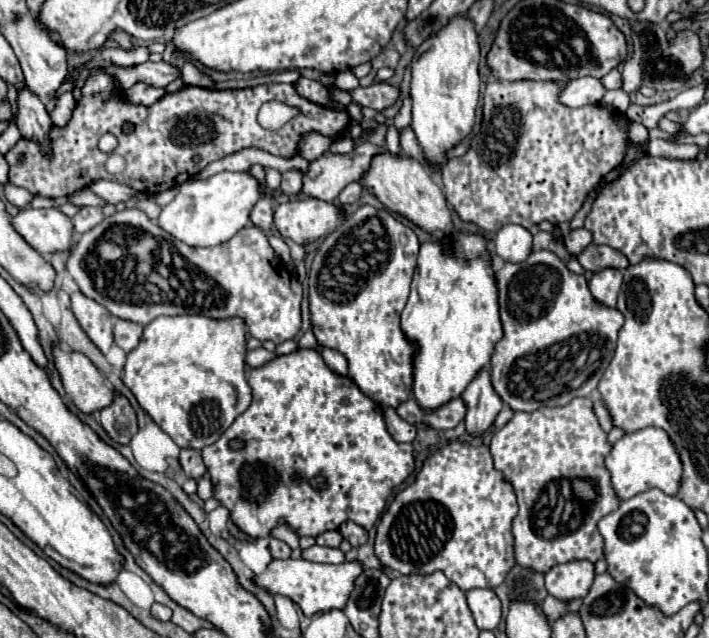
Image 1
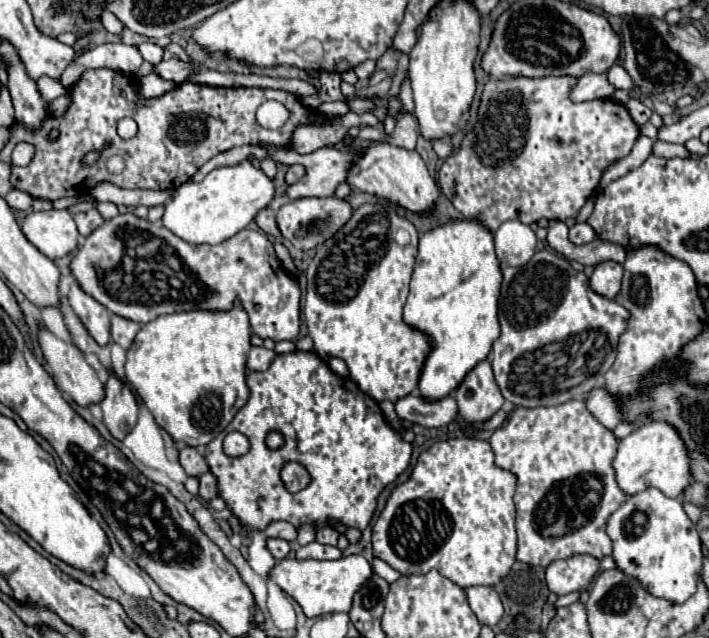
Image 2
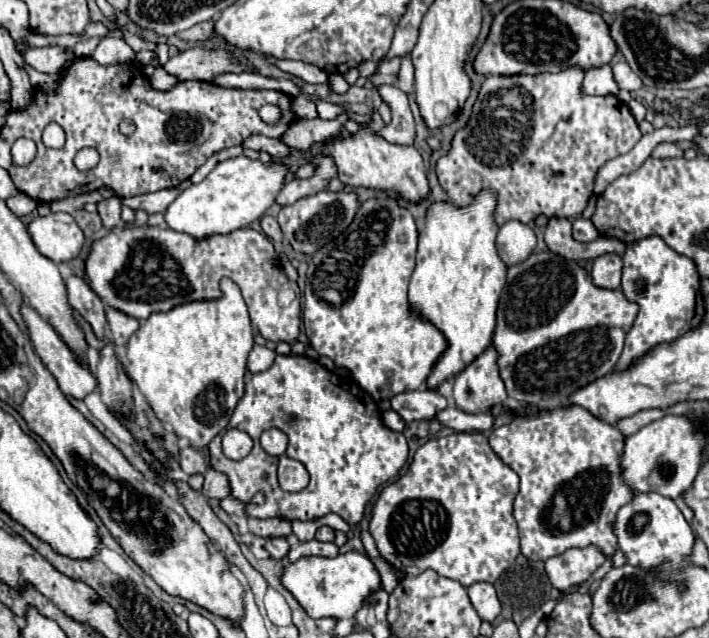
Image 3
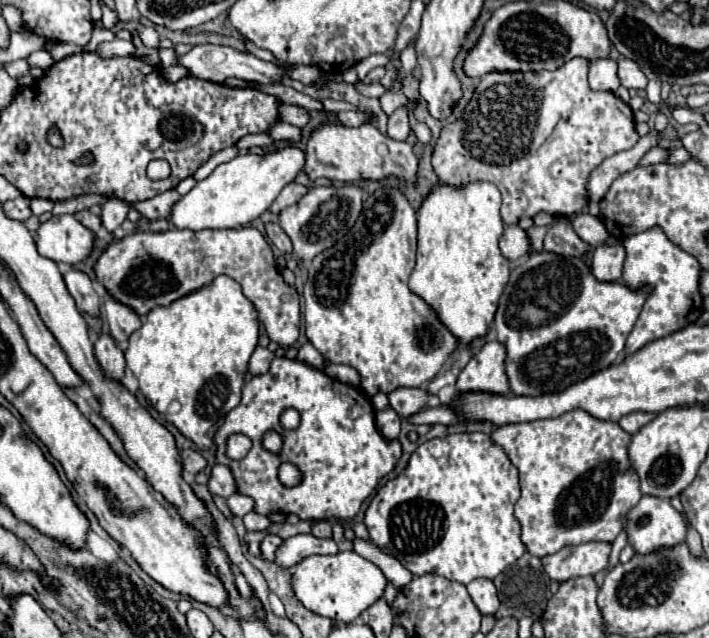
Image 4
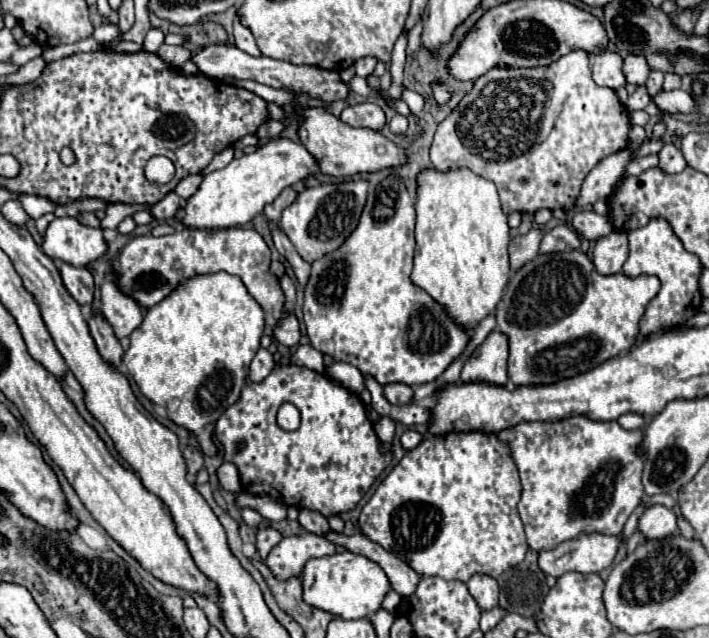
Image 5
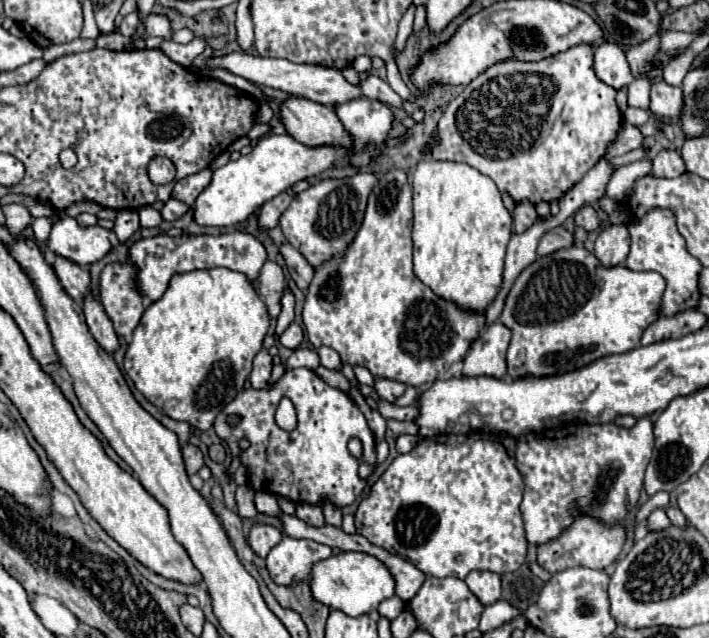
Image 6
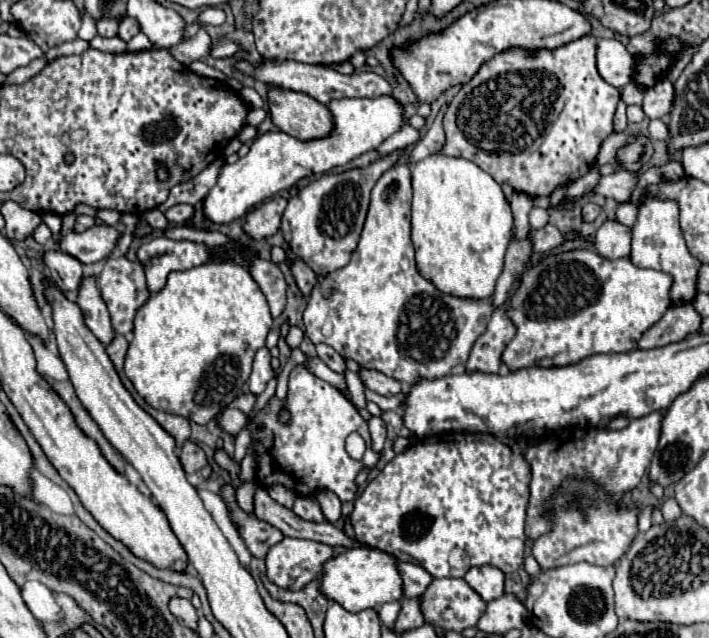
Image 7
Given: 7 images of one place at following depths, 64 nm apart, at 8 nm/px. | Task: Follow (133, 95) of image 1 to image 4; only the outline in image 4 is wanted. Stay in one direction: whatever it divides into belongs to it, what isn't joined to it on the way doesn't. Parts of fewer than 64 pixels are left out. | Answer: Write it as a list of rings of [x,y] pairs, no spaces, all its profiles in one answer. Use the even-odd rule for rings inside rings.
[[[176,64],[176,66],[172,66],[172,68],[164,68],[162,72],[164,72],[164,76],[166,76],[168,82],[176,82],[176,80],[188,76],[188,68],[184,68],[184,66],[180,66],[180,64]]]

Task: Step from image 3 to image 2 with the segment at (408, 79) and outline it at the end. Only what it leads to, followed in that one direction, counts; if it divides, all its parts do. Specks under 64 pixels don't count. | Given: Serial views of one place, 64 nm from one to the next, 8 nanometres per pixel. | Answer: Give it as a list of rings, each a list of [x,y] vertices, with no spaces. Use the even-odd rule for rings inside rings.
[[[408,78],[402,82],[402,88],[400,88],[400,98],[402,98],[404,110],[412,112],[412,108],[414,108],[414,102],[412,102],[412,88],[410,88],[410,80],[408,80]]]

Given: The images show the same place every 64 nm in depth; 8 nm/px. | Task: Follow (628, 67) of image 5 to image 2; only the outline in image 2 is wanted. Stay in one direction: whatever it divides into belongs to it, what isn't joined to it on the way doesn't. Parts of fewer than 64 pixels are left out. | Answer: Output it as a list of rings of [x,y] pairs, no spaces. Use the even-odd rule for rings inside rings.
[[[614,64],[614,66],[608,70],[608,78],[610,78],[610,82],[612,82],[616,88],[620,88],[620,90],[632,90],[632,88],[634,88],[632,78],[628,76],[626,68],[620,66],[620,64]]]

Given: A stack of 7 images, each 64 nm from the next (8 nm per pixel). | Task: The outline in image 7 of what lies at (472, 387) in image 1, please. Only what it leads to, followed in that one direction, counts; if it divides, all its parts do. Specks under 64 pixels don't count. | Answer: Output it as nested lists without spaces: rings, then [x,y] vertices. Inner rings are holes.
[[[506,300],[502,306],[498,306],[492,312],[486,332],[476,340],[466,364],[468,370],[498,372],[500,356],[514,334],[516,334],[516,326],[512,324],[512,320],[508,320],[508,300]]]

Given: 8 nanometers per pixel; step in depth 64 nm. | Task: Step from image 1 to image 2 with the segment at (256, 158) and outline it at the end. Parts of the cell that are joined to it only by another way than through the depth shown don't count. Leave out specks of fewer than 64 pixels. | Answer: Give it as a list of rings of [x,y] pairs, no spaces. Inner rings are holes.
[[[238,146],[238,148],[230,148],[230,150],[226,150],[226,152],[220,152],[220,154],[216,154],[214,158],[210,158],[210,160],[196,172],[196,182],[204,180],[206,174],[212,172],[212,170],[216,170],[216,168],[234,166],[234,164],[242,162],[244,158],[252,158],[252,156],[258,158],[258,160],[262,160],[262,158],[266,158],[268,154],[266,154],[266,150],[262,150],[262,148],[252,148],[252,146]]]

